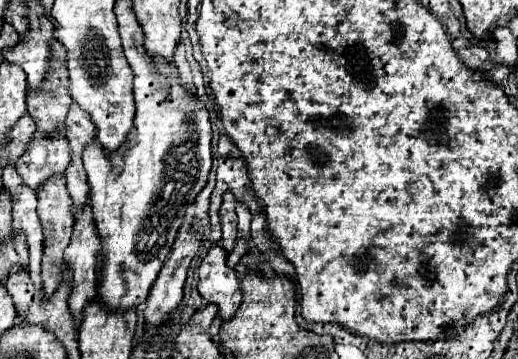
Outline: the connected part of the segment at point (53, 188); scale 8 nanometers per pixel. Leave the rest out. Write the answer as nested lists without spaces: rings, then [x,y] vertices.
[[[49,178],[43,186],[43,194],[39,194],[39,206],[37,214],[43,222],[45,232],[45,248],[43,248],[43,290],[47,298],[57,290],[61,282],[61,268],[63,268],[63,252],[69,246],[71,234],[73,234],[73,222],[71,222],[71,198],[67,198],[67,186],[63,178]]]

